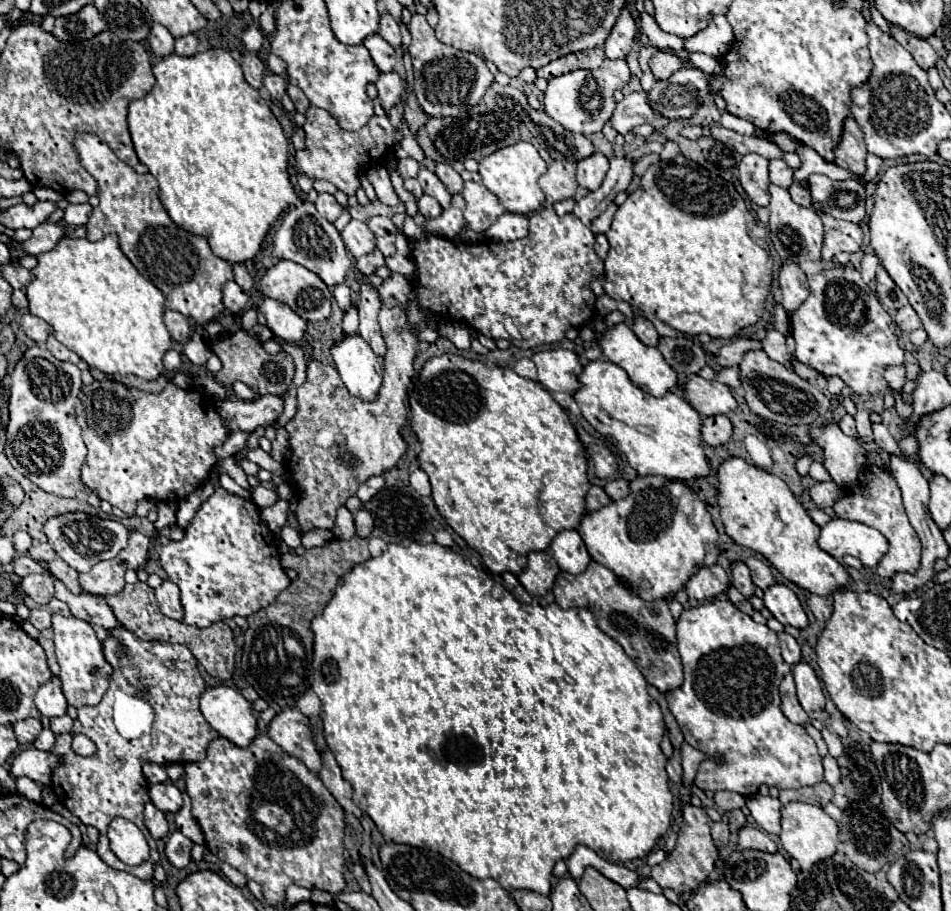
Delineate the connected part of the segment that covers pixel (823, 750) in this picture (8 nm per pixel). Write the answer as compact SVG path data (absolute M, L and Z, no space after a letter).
M805 725L805 729L807 730L807 733L813 738L815 741L817 747L818 747L818 752L820 756L823 758L826 755L828 755L828 748L827 745L821 735L821 732L814 728L812 725Z

